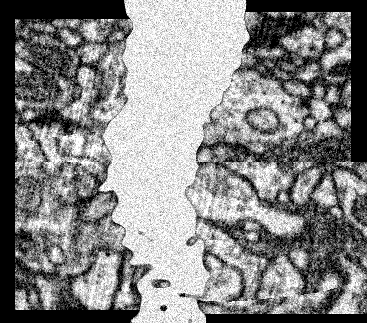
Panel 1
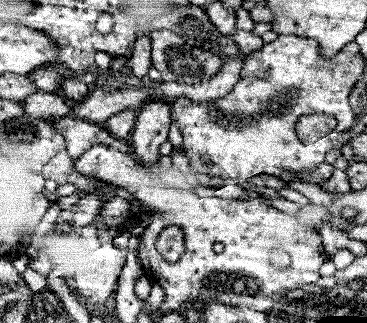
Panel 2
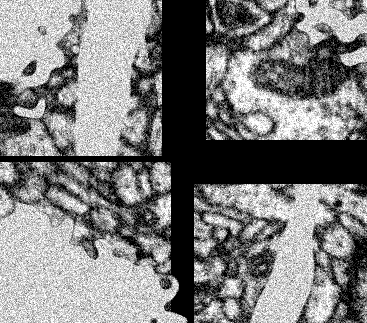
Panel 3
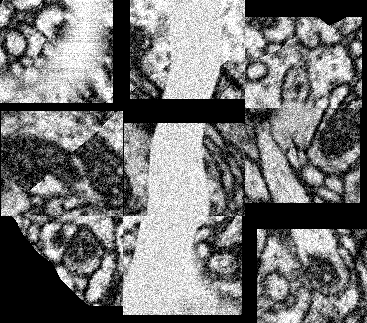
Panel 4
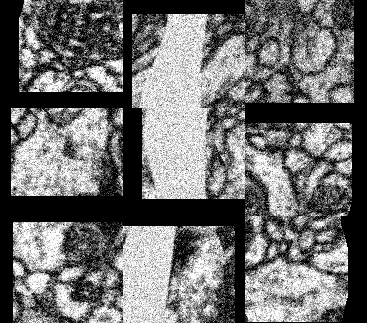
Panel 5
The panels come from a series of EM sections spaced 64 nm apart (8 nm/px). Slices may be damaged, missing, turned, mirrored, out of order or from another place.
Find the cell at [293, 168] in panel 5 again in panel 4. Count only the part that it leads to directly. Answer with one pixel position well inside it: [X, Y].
[130, 241]

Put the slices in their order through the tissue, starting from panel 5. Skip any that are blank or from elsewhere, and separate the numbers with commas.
5, 4, 3, 2, 1

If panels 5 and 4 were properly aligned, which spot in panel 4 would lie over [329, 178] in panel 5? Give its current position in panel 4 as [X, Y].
[100, 260]

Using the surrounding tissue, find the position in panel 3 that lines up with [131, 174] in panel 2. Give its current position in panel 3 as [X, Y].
[349, 201]

